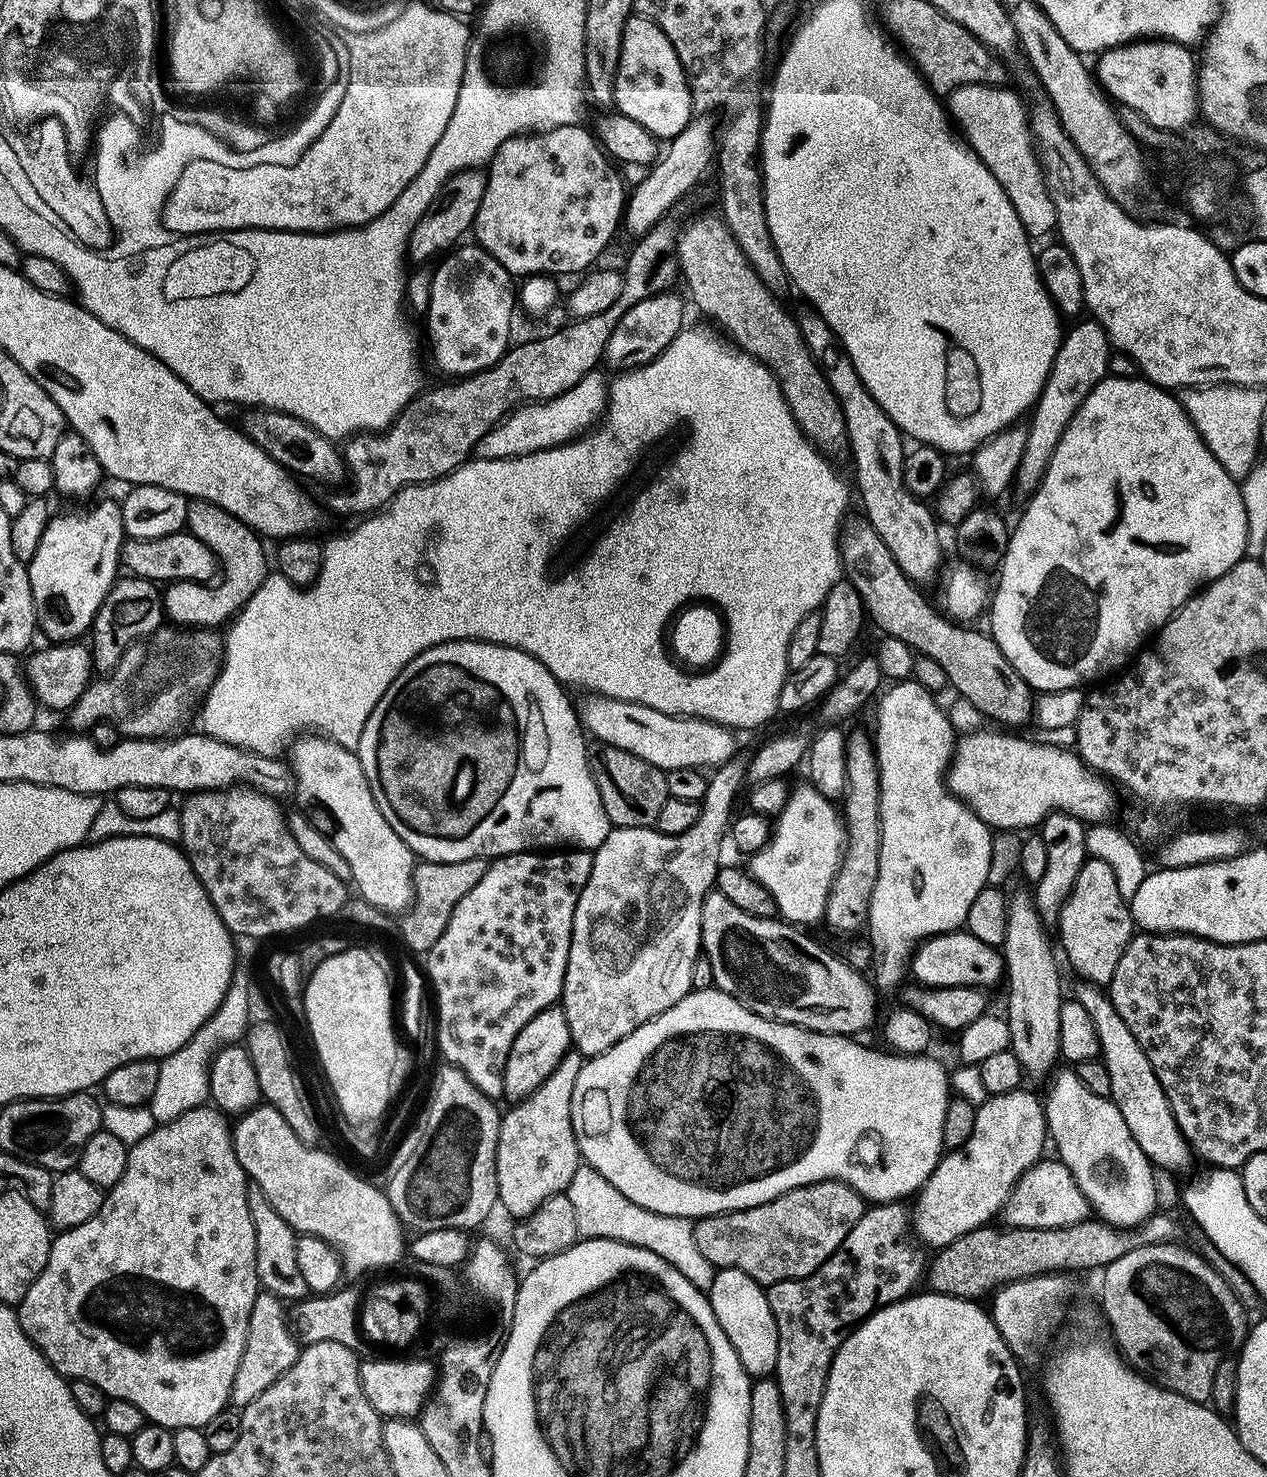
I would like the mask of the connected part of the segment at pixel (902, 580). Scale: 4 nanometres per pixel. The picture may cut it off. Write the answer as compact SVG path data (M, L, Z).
M863 519L856 520L853 524L845 523L840 534L840 563L843 575L858 590L864 603L867 617L877 624L883 635L902 638L912 648L913 652L921 657L929 656L938 667L944 671L944 676L956 687L955 695L961 700L970 702L982 715L985 721L997 720L997 725L1024 724L1034 716L1034 692L1027 682L1020 677L1018 670L1014 670L1012 663L1004 657L1002 650L996 645L995 640L987 631L979 632L976 626L961 626L951 619L945 618L939 611L928 605L928 600L923 596L921 589L908 579L898 566L898 562L890 554L886 543L878 536L878 532Z

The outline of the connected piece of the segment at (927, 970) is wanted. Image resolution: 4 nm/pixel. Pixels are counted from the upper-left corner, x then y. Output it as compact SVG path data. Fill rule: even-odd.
M967 930L943 932L940 936L930 936L913 951L910 957L910 976L917 985L926 988L953 988L954 986L975 986L987 989L988 984L1001 983L1005 975L1004 957L995 947L988 947L986 942L979 941L974 934Z

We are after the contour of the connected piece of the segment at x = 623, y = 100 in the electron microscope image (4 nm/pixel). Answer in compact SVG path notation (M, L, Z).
M639 14L629 16L624 24L616 81L614 82L614 108L619 115L638 122L638 126L642 126L650 135L664 142L671 141L672 137L679 134L694 119L692 91L688 88L688 79L682 62L678 62L678 54L674 46L670 46L670 38L662 34L662 30L654 21L647 20Z

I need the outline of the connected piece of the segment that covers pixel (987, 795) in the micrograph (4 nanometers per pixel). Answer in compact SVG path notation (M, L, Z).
M977 730L959 737L946 777L953 796L963 800L983 824L993 830L1020 830L1016 828L1039 825L1044 817L1055 811L1077 816L1085 822L1104 822L1111 817L1108 815L1116 804L1113 785L1105 777L1093 772L1075 751L1036 745L1023 735L1006 736L1002 730L984 731Z

